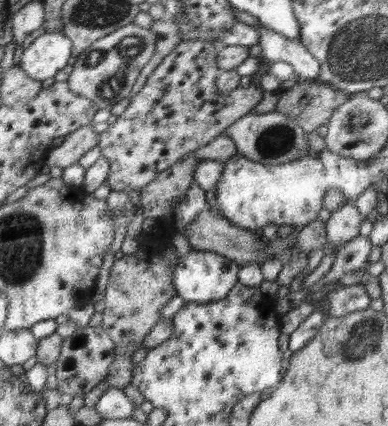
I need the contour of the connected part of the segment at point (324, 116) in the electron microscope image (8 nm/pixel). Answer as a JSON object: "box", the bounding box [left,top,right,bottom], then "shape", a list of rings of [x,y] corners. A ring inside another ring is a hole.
{"box":[275,80,350,135],"shape":[[[300,80],[299,84],[278,93],[275,110],[295,119],[309,135],[317,127],[326,125],[333,111],[349,97],[350,94],[329,84]]]}

